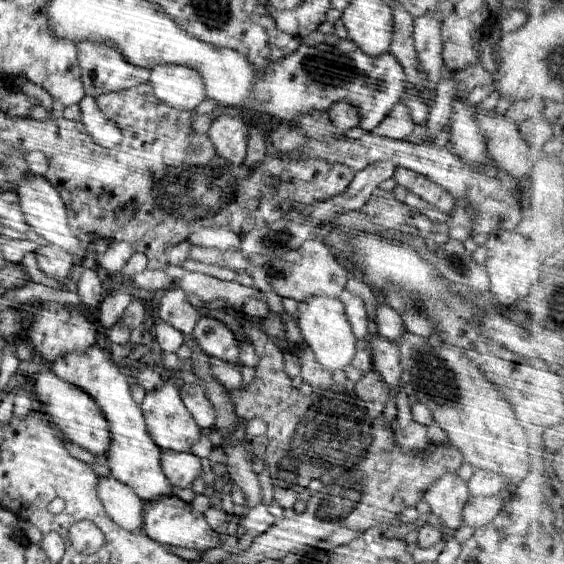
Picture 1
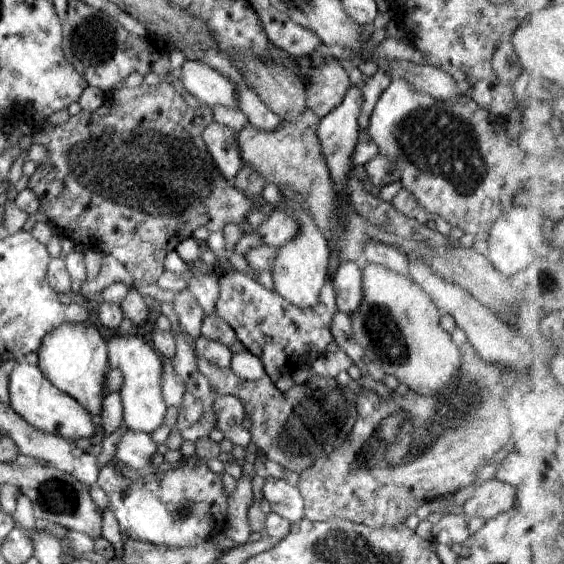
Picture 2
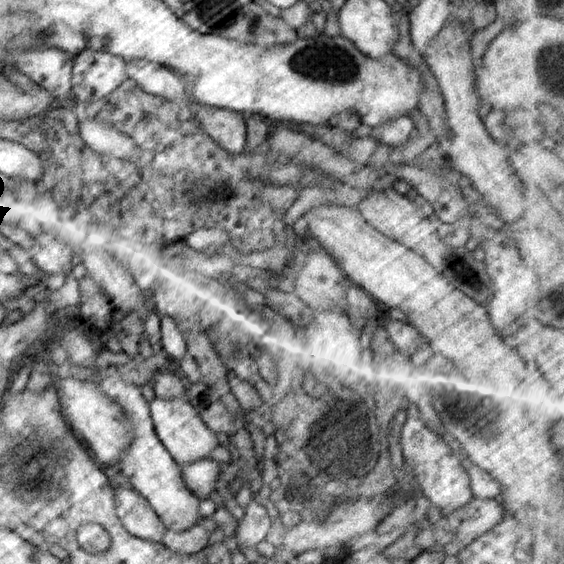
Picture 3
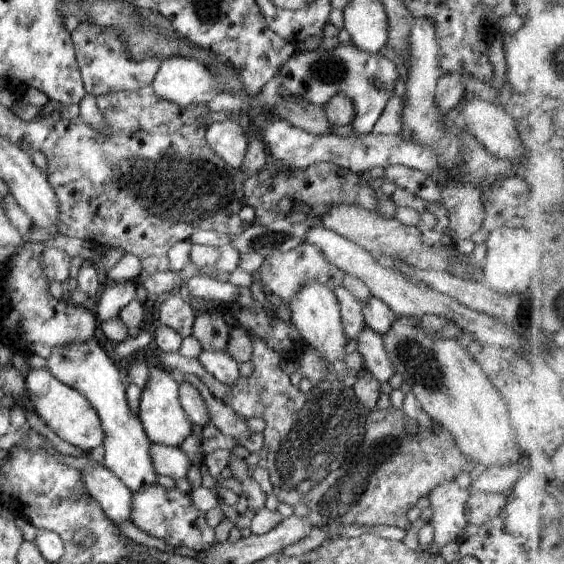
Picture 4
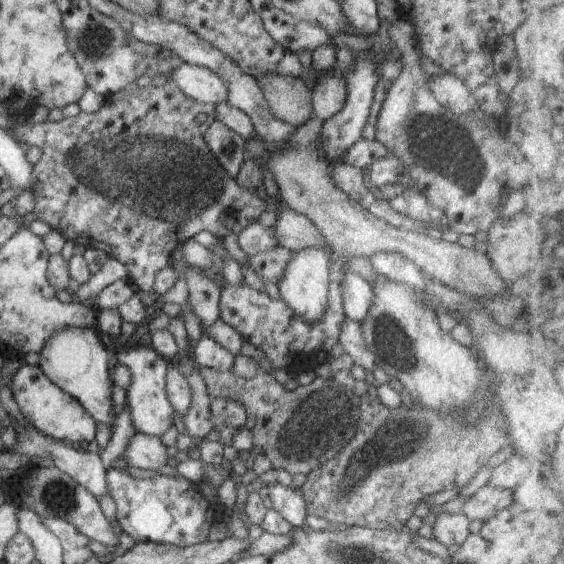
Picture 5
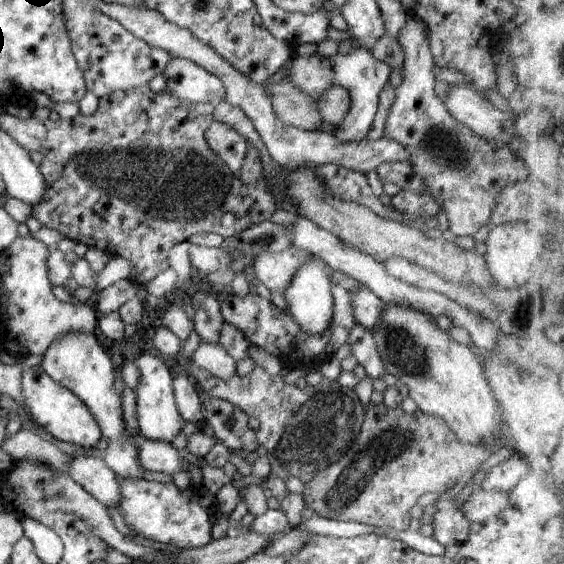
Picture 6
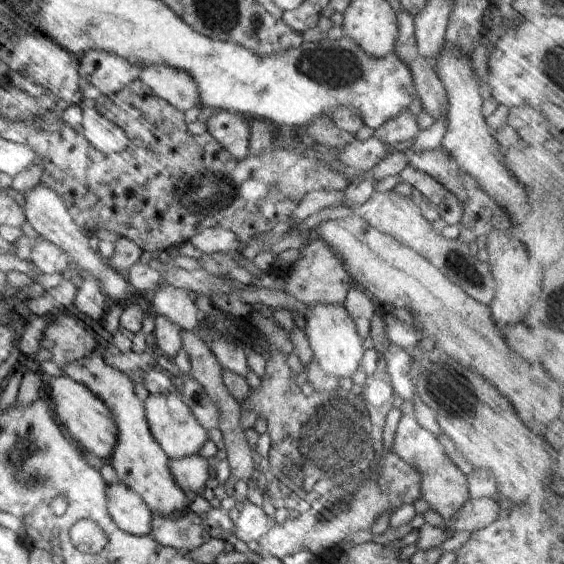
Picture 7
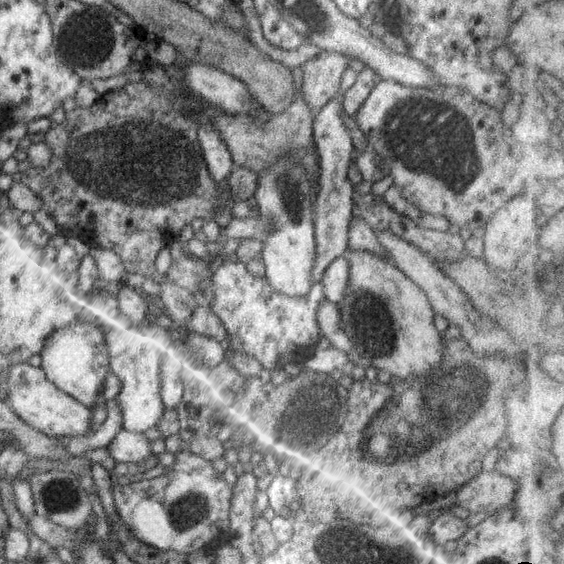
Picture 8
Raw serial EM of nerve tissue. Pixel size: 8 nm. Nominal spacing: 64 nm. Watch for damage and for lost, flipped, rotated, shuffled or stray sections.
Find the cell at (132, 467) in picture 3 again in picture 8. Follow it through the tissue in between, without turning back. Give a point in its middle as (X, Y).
(76, 358)

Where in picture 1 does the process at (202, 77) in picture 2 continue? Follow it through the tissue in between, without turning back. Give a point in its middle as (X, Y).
(178, 85)

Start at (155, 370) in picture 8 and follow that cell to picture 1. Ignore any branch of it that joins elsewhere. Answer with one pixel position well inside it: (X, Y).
(169, 424)

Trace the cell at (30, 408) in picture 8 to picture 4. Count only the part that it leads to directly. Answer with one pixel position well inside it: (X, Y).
(63, 409)

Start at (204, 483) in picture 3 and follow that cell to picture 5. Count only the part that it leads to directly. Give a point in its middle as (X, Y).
(145, 452)

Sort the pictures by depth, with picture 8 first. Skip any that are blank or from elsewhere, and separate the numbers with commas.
8, 2, 5, 6, 4, 1, 7, 3

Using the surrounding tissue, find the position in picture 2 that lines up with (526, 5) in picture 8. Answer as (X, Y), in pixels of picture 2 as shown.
(531, 8)

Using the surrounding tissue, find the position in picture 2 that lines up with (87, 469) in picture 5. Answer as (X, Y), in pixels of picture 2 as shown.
(87, 469)

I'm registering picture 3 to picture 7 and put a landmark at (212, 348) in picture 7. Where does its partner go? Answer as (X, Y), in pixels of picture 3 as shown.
(217, 349)

